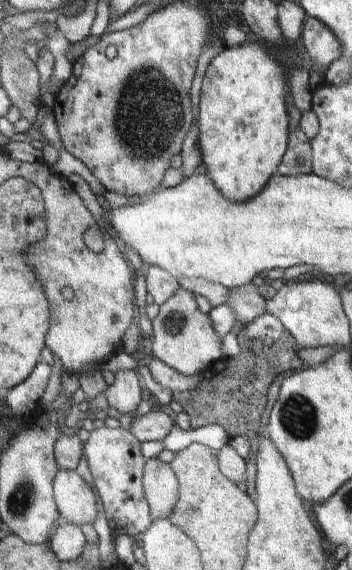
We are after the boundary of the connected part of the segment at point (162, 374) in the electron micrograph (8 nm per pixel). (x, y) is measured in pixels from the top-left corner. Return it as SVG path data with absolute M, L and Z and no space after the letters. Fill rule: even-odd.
M149 355L146 364L154 380L169 389L169 391L172 391L173 395L178 393L183 394L187 391L197 389L202 380L201 374L195 376L184 375L172 369L169 365L161 363L154 356Z

